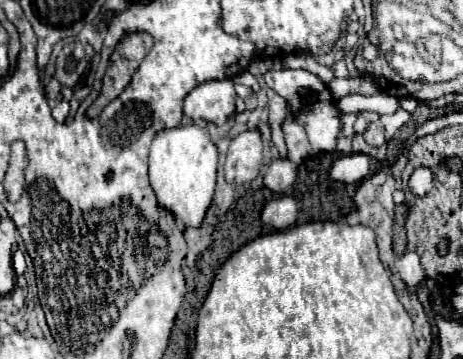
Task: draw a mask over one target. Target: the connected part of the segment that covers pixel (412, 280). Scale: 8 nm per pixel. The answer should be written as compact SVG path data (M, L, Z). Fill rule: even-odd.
M413 251L403 253L397 259L395 267L397 267L397 271L399 271L399 275L401 275L401 279L403 279L403 283L407 287L415 287L421 281L425 281L425 277L427 277L427 273L425 273L425 269L421 265L421 257L417 253L413 253Z

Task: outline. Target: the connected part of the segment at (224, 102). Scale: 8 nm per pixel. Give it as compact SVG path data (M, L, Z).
M213 79L197 85L183 99L183 113L193 121L205 119L215 125L223 125L235 113L237 93L231 79Z

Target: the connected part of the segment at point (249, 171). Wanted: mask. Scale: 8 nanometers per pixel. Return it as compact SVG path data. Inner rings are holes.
M243 131L233 137L227 161L225 161L225 181L233 185L249 185L261 171L263 165L263 145L259 131Z

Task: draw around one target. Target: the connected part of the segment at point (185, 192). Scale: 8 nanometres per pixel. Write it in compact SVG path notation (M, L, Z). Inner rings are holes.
M205 123L179 125L157 133L149 153L149 181L159 205L169 209L185 227L199 227L211 205L217 179L217 147Z

